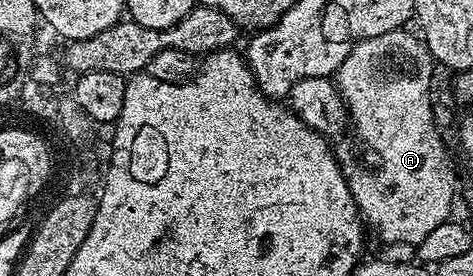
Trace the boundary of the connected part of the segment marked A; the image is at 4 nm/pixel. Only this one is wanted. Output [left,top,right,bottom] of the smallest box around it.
[335,29,453,247]

